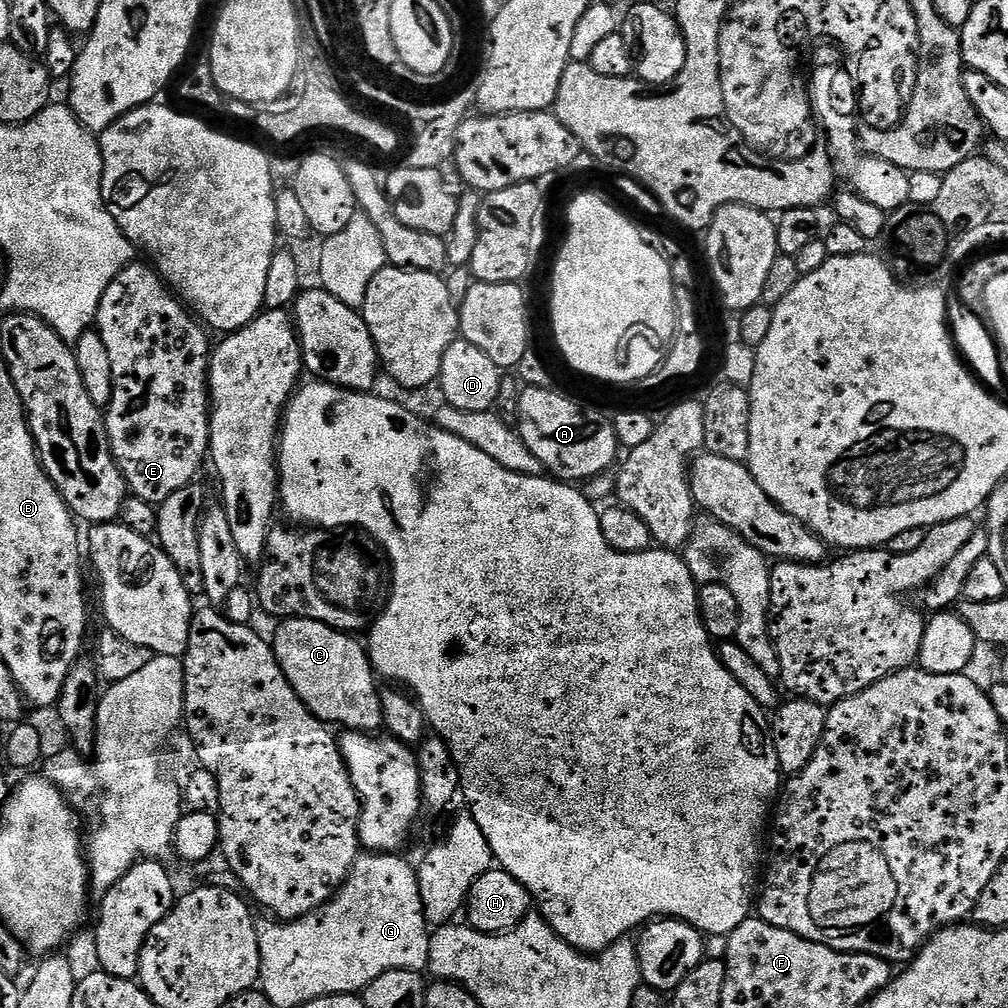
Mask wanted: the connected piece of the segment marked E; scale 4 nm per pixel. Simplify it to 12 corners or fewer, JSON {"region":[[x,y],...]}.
{"region":[[127,264],[94,328],[112,456],[158,506],[209,459],[209,333]]}

